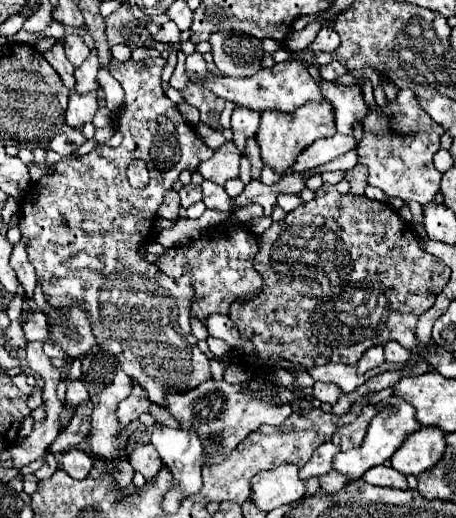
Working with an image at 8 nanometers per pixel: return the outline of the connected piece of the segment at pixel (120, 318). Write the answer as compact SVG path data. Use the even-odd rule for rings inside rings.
M157 57L157 59L147 59L147 61L133 61L133 59L131 59L131 61L125 61L125 63L119 63L117 59L113 59L109 65L105 65L105 69L107 69L107 71L121 83L121 87L125 89L125 101L123 101L121 109L117 111L117 131L119 131L119 133L125 133L121 145L119 145L119 147L99 145L95 151L91 151L91 153L87 153L87 155L81 155L81 157L69 155L69 157L63 157L59 163L51 165L51 167L49 167L49 173L43 175L43 177L31 187L31 191L25 195L25 199L23 199L23 203L21 203L19 223L17 223L17 227L19 227L19 231L21 231L21 237L27 239L27 255L29 255L31 265L33 265L35 271L37 271L37 281L39 281L39 285L41 285L41 289L43 289L45 299L47 299L53 307L81 305L81 307L89 313L89 321L91 321L91 327L93 327L93 335L97 337L99 347L105 349L105 351L109 351L109 353L113 353L113 355L119 359L123 371L125 371L127 375L131 375L131 377L145 389L147 397L149 397L153 403L157 403L157 405L165 405L165 395L167 395L167 391L175 391L175 393L179 391L179 393L183 393L183 391L189 391L189 389L197 387L199 383L211 379L211 373L209 373L209 359L207 359L205 353L197 347L197 339L195 339L195 335L191 333L191 327L189 327L189 311L191 311L191 305L193 305L193 295L195 295L195 293L193 293L195 287L191 285L191 279L183 279L183 281L173 281L173 279L169 279L169 277L163 275L155 265L149 265L149 263L147 263L147 259L145 259L145 249L143 249L143 245L147 245L147 243L151 241L151 237L155 237L155 233L153 233L153 231L155 231L155 229L153 229L153 227L155 227L155 215L157 215L157 209L159 209L159 205L161 205L163 193L173 187L173 183L179 179L179 173L181 173L181 171L185 171L185 169L187 169L187 171L195 171L201 161L207 161L207 159L213 155L213 151L203 143L203 139L197 137L195 129L181 117L181 113L177 111L177 107L167 99L167 95L165 95L165 91L163 91L163 79L161 79L161 73L163 73L165 63L167 63L165 59ZM159 115L171 117L171 121L173 121L173 125L175 125L175 133L173 133L173 135L175 135L175 141L163 141L163 139L161 139L161 143L155 141L155 139L157 139L157 129L159 129L159 125L157 125L157 117L159 117ZM133 159L143 159L143 161L149 165L151 181L149 181L149 185L147 185L143 191L141 191L141 189L126 189L127 175L125 175L125 171L127 171L127 165L129 165Z

